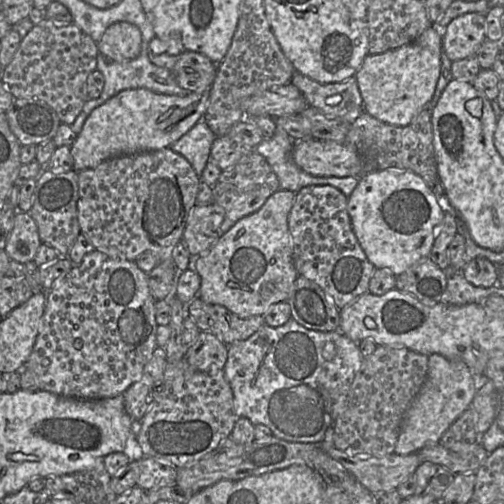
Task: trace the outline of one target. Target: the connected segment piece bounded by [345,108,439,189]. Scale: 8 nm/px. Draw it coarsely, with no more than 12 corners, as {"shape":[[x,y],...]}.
{"shape":[[362,111],[345,143],[361,175],[399,167],[439,181],[431,112],[405,126]]}

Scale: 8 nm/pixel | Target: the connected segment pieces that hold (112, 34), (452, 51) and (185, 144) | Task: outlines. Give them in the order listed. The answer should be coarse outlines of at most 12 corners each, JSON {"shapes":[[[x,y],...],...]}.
{"shapes":[[[130,22],[111,24],[97,42],[116,62],[135,59],[142,34]],[[470,12],[443,30],[443,51],[475,56],[487,39],[486,15]],[[204,118],[170,148],[200,177],[216,135]]]}

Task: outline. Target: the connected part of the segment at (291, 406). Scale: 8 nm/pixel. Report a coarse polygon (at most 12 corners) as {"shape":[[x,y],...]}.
{"shape":[[291,317],[228,345],[238,417],[322,443],[363,358]]}

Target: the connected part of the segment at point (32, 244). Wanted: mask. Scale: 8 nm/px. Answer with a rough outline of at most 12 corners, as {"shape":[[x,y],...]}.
{"shape":[[18,210],[5,250],[32,261],[42,241],[30,212]]}

